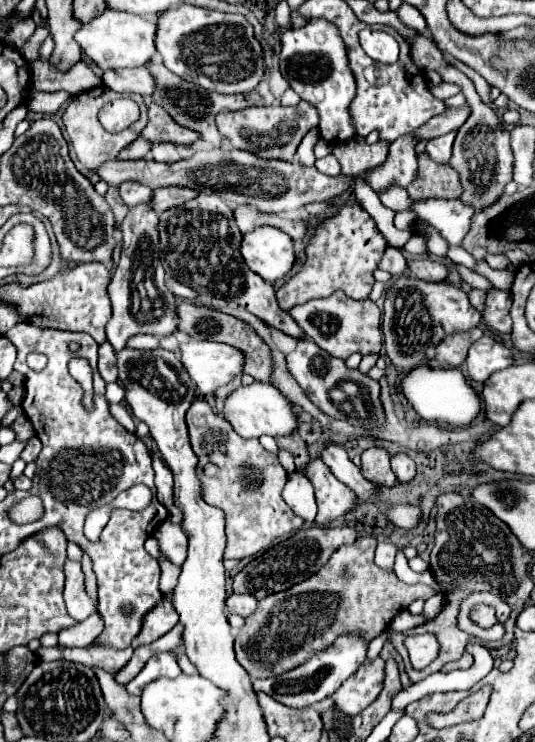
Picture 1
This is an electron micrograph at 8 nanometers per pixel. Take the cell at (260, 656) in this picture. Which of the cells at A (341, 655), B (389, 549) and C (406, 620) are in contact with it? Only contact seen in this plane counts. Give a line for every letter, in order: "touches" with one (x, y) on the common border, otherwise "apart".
A: touches (319, 651)
B: touches (377, 564)
C: touches (395, 616)

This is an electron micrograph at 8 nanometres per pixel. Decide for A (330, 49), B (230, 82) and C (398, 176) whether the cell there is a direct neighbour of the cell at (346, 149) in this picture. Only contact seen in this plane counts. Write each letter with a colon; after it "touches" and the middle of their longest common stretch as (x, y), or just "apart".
A: touches (346, 140)
B: apart
C: touches (384, 160)

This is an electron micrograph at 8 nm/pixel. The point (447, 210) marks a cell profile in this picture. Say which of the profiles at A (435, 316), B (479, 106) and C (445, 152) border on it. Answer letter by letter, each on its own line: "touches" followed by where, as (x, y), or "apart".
A: apart
B: touches (468, 204)
C: apart

